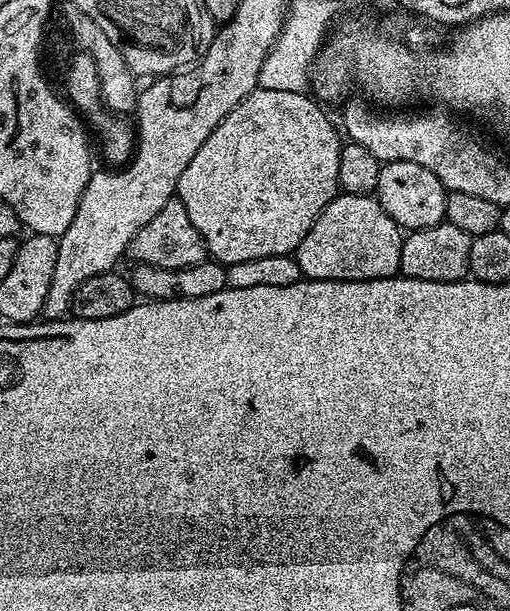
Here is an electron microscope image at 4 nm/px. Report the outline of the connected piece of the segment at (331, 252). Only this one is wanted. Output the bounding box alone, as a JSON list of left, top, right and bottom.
[295,194,403,280]

